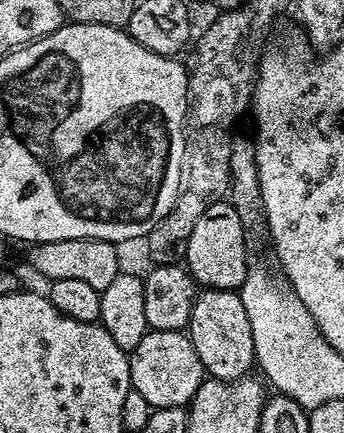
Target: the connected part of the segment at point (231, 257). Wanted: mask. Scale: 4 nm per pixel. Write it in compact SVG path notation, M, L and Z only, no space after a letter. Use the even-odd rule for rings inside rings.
M230 201L210 204L194 223L186 245L183 262L186 270L201 288L226 289L235 291L242 284L250 270L248 243L244 240L246 222Z

